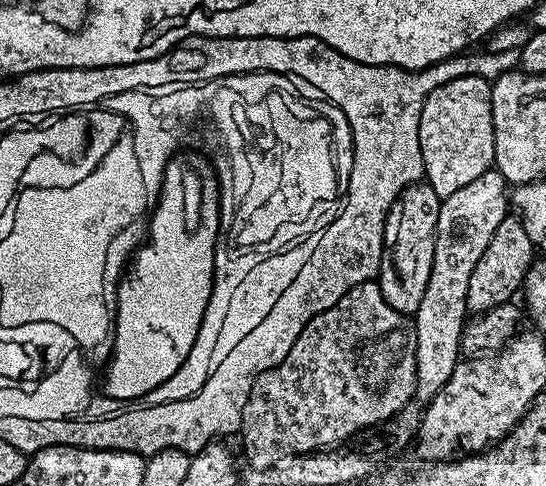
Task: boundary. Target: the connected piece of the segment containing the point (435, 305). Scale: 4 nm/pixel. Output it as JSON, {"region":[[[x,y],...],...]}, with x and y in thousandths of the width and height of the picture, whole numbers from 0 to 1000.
{"region":[[[901,346],[872,364],[863,379],[850,381],[841,395],[819,403],[808,418],[804,461],[797,486],[797,535],[789,543],[789,576],[782,576],[782,601],[775,601],[775,617],[760,648],[760,819],[766,829],[784,831],[802,807],[826,782],[844,726],[844,687],[852,681],[855,660],[855,584],[863,578],[863,560],[870,560],[870,543],[877,543],[877,527],[899,502],[899,486],[907,486],[907,469],[921,461],[921,453],[936,432],[936,399],[929,389],[925,364]]]}

